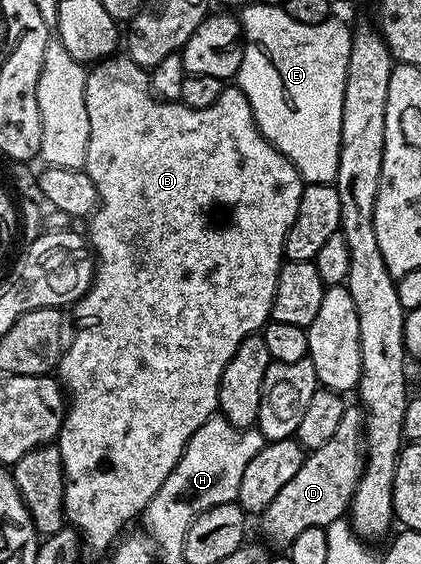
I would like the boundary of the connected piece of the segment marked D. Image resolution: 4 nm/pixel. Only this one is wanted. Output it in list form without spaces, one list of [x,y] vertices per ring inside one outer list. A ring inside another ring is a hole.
[[[357,404],[346,405],[343,420],[339,420],[339,432],[335,432],[335,436],[331,436],[331,440],[327,440],[327,444],[323,444],[323,448],[312,451],[306,457],[303,468],[299,468],[299,472],[295,472],[294,478],[280,490],[279,496],[275,496],[275,500],[271,500],[271,504],[267,504],[267,508],[261,511],[259,521],[261,521],[261,530],[265,533],[267,541],[274,542],[281,548],[288,547],[289,543],[295,540],[295,536],[299,536],[299,532],[305,531],[306,528],[329,526],[348,511],[349,501],[353,498],[355,488],[361,479],[361,472],[365,468],[364,429],[365,416],[362,407]]]

